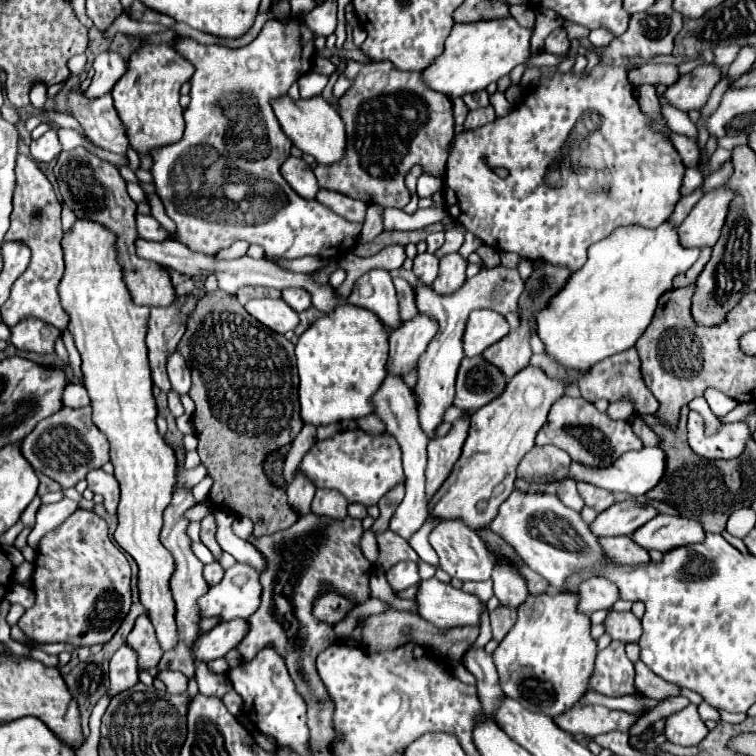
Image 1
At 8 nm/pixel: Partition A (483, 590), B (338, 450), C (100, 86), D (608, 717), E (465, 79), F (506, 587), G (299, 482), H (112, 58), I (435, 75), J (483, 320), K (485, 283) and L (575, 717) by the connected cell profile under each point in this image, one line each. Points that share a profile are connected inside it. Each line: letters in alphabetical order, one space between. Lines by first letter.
A
B
C H
D L
E I
F
G
J
K

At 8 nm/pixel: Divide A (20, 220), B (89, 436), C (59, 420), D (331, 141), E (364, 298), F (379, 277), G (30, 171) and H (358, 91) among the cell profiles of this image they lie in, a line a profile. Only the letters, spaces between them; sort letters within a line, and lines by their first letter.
A G
B C
D
E F
H

